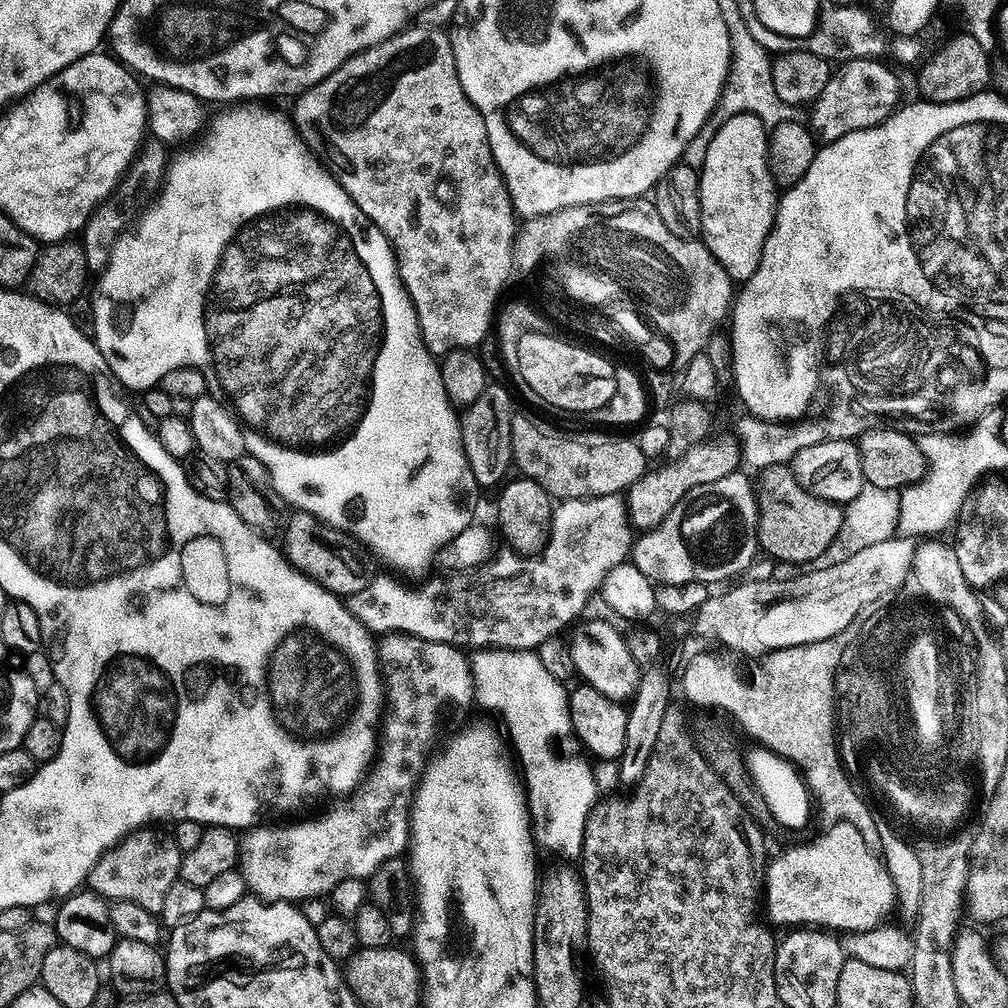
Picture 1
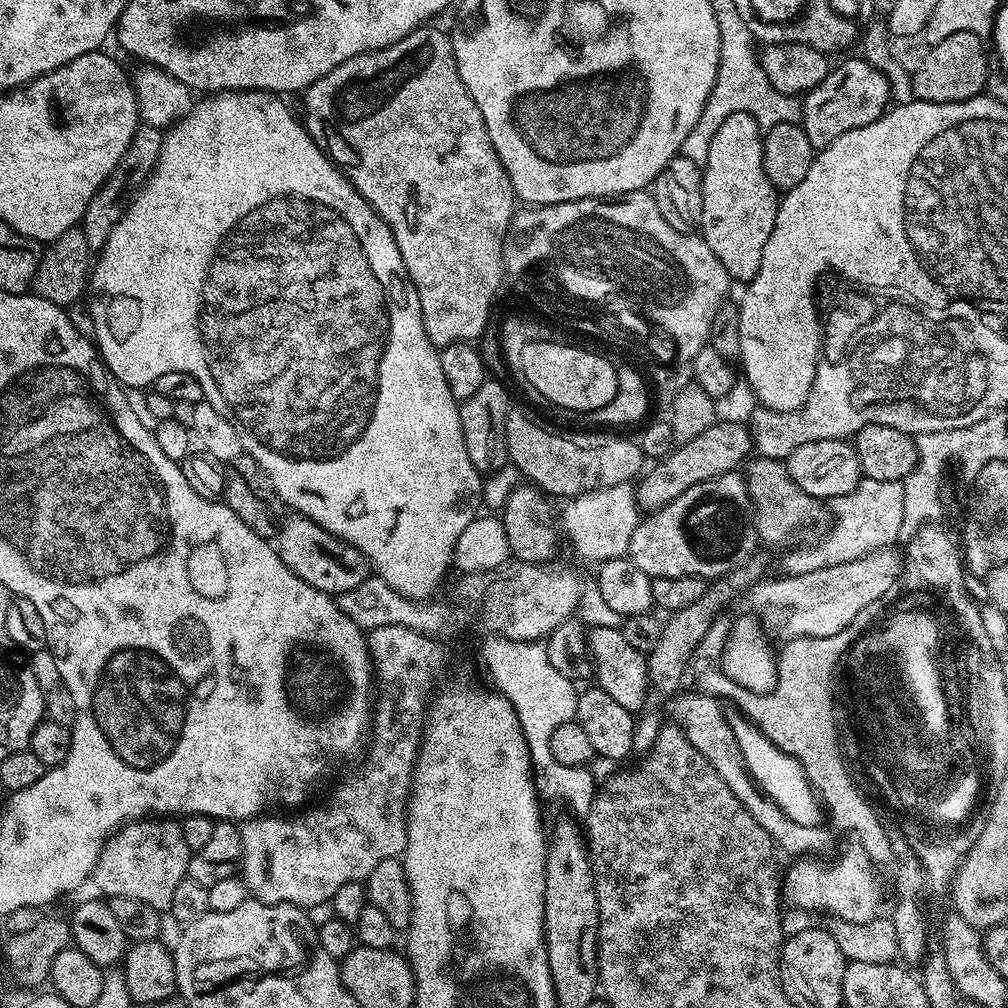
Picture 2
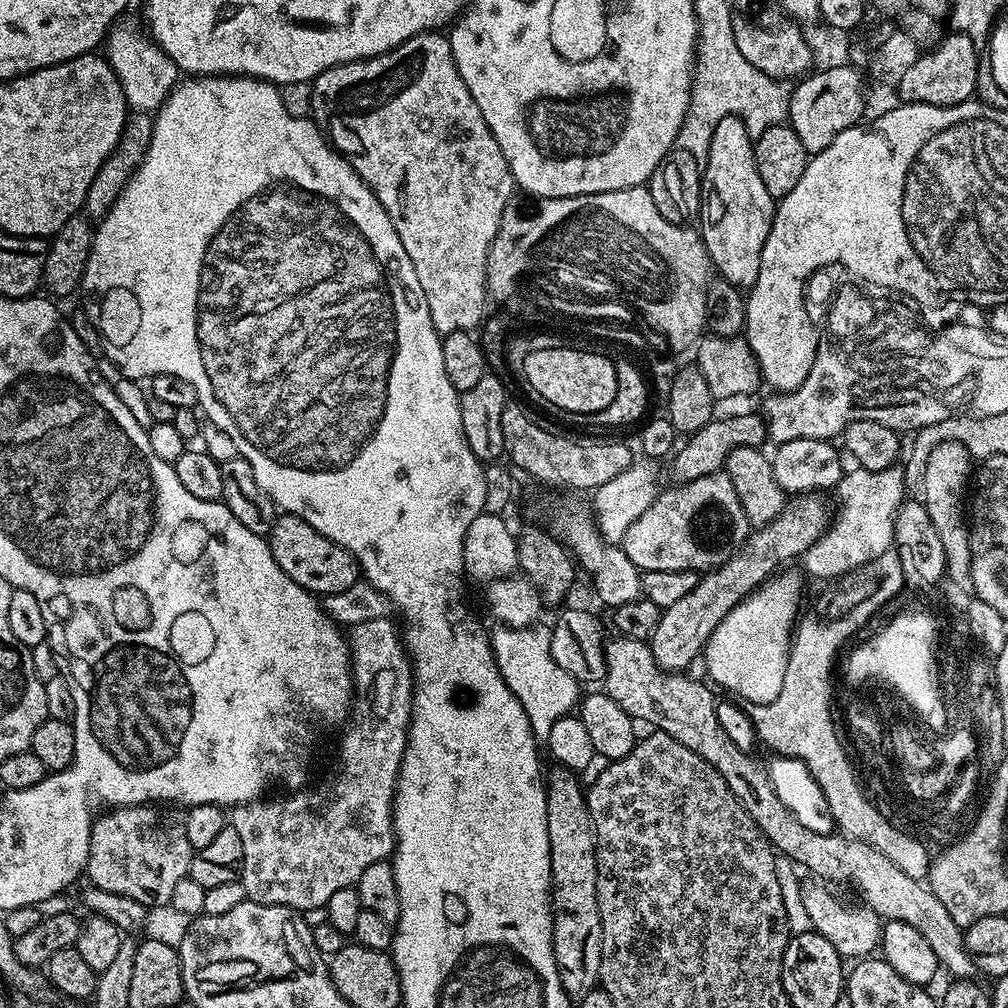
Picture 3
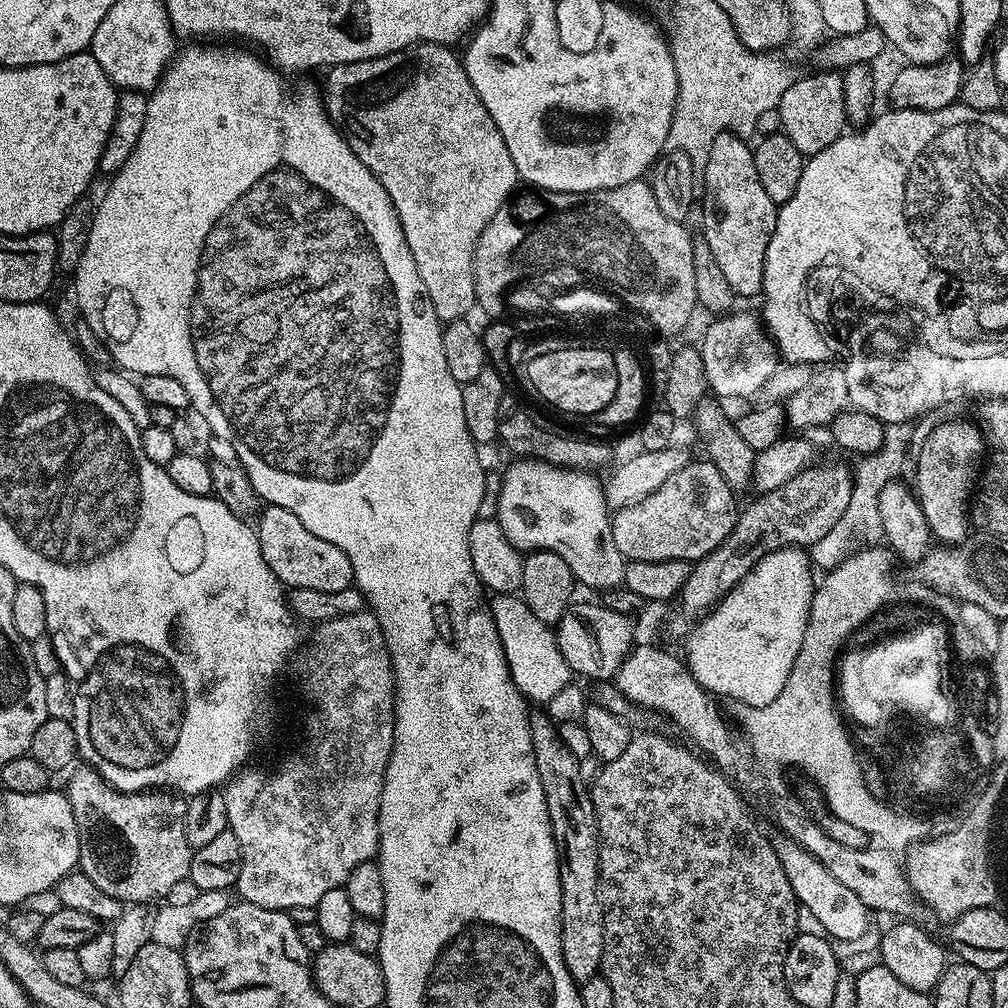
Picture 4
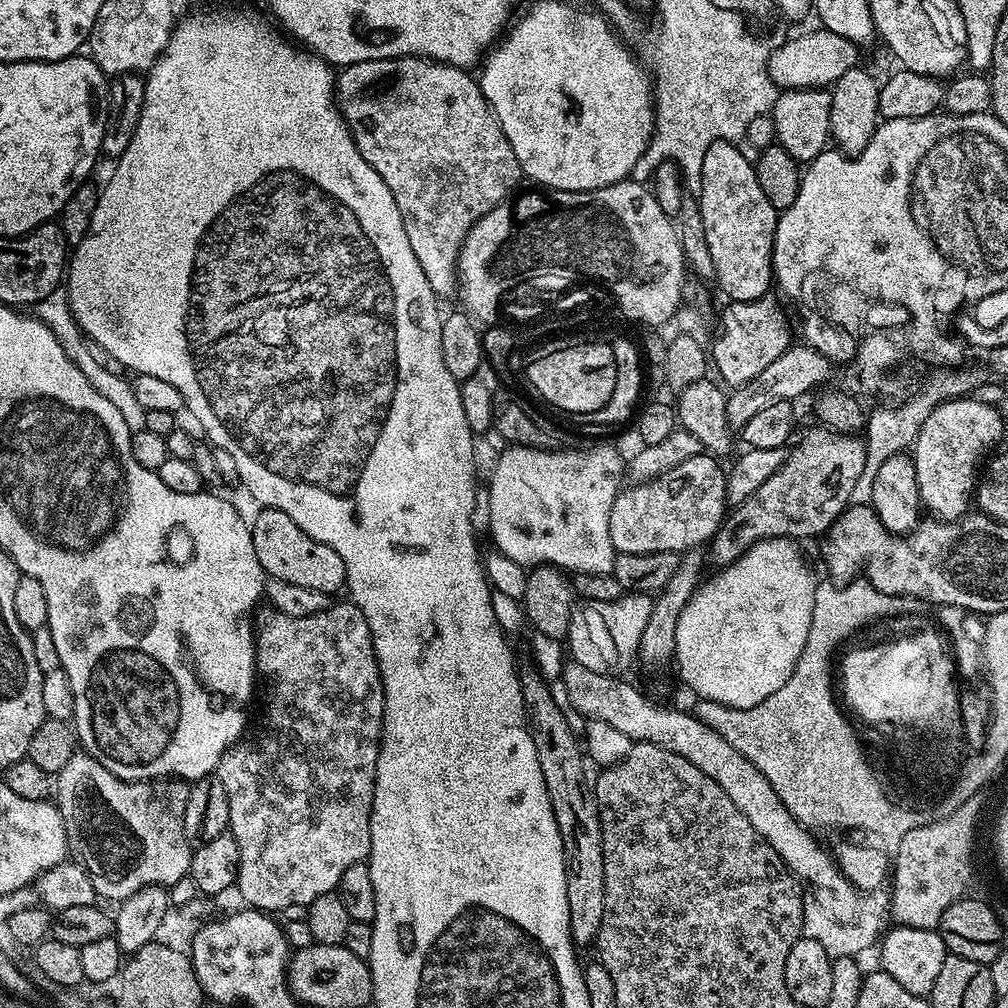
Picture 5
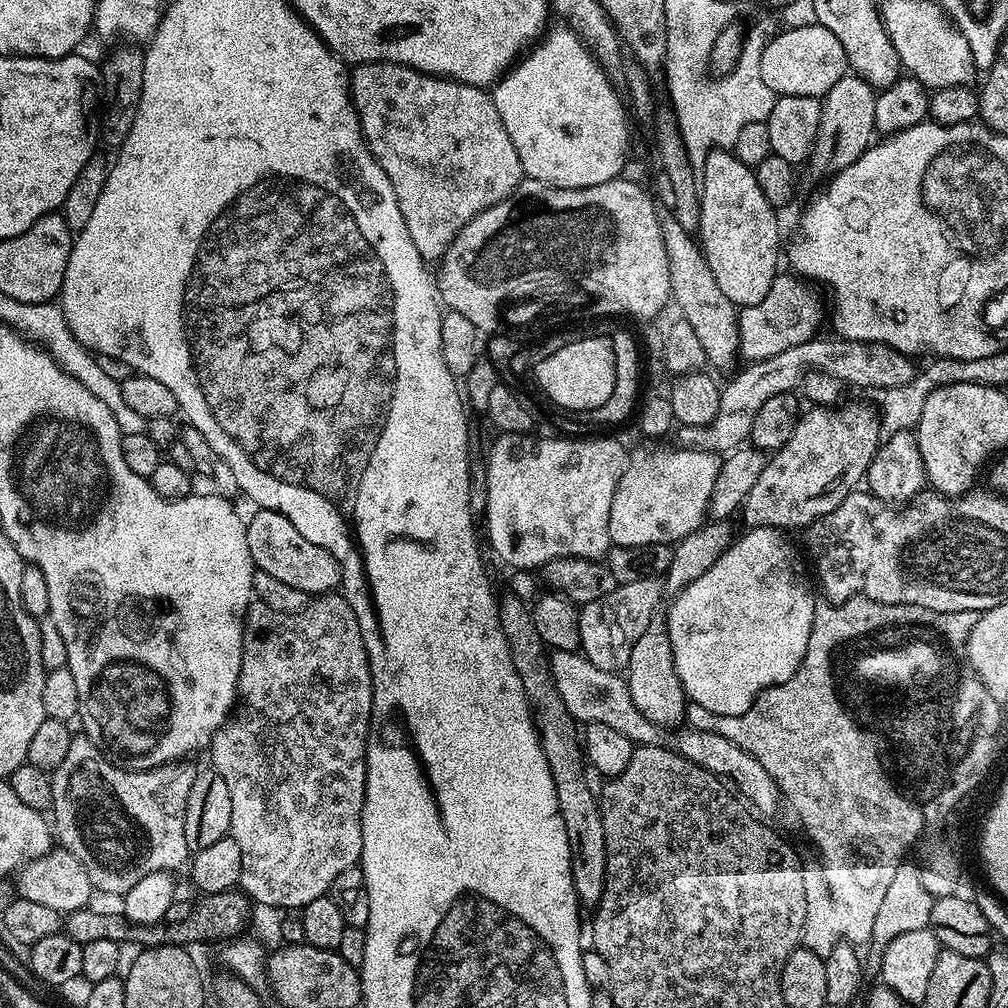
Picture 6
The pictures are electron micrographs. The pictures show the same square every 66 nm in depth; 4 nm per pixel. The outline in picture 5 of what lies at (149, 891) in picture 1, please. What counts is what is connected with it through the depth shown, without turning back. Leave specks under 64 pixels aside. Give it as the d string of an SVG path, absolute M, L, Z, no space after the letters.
M78 750L54 776L54 803L62 814L71 855L83 866L97 897L113 902L130 898L146 886L170 886L188 875L193 845L188 843L184 819L189 785L175 778L123 780L87 752Z

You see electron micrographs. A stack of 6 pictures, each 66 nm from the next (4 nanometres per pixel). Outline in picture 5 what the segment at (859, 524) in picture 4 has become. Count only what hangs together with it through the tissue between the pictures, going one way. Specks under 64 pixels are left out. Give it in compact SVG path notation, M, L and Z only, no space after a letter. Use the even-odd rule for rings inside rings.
M959 367L957 370L936 370L932 373L932 380L928 380L909 400L904 400L896 409L876 408L869 411L866 416L866 447L868 457L864 467L864 479L861 480L858 489L859 495L864 498L871 497L872 480L878 474L882 462L886 458L897 454L904 454L913 447L922 430L922 424L934 411L936 405L946 400L954 400L956 397L967 397L975 388L980 388L984 384L984 376L976 368ZM864 495L864 496L863 496Z

